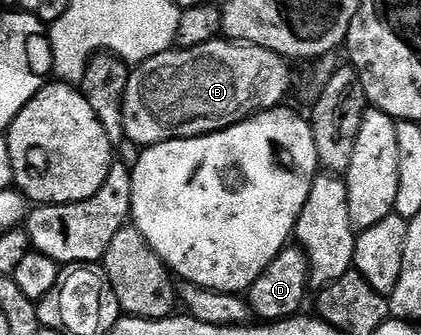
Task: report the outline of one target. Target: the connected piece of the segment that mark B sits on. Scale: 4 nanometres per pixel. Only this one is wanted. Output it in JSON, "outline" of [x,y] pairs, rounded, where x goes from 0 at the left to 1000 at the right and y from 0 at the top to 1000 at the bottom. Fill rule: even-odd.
{"outline":[[[518,113],[461,143],[413,137],[397,155],[349,173],[309,212],[292,296],[297,403],[333,436],[352,436],[527,394],[570,358],[660,319],[686,275],[684,200],[677,170],[658,167],[644,149],[542,113]]]}

